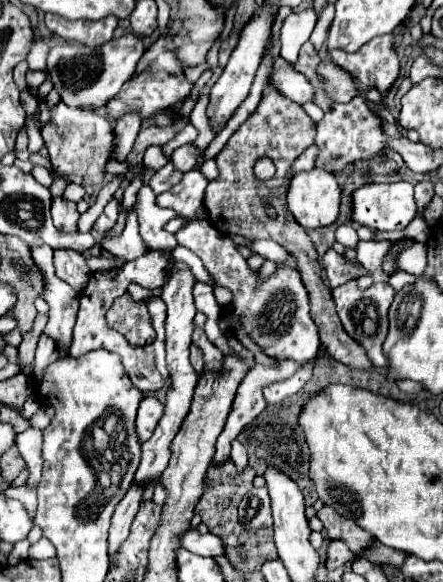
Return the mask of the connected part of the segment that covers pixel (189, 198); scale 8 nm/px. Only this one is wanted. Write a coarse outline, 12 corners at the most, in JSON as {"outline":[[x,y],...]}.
{"outline":[[190,171],[178,187],[158,195],[160,207],[198,215],[208,179]]}

